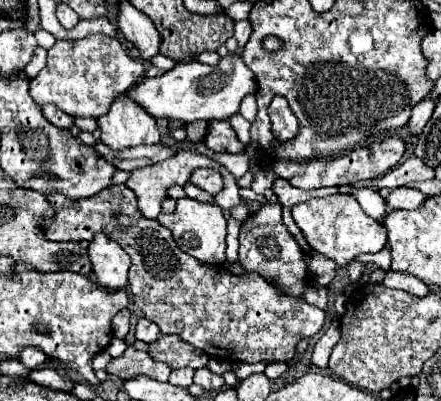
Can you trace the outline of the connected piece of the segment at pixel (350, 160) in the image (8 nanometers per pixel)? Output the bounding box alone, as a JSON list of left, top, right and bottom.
[252,138,404,194]

